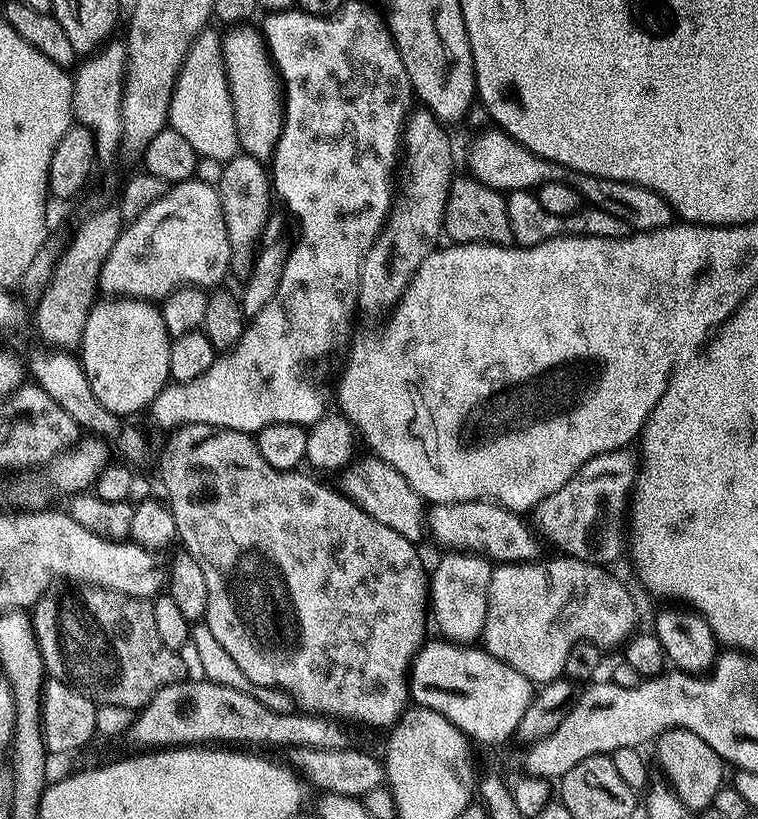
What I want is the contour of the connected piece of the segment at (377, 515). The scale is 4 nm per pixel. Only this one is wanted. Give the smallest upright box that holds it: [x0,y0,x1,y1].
[339,454,426,542]

